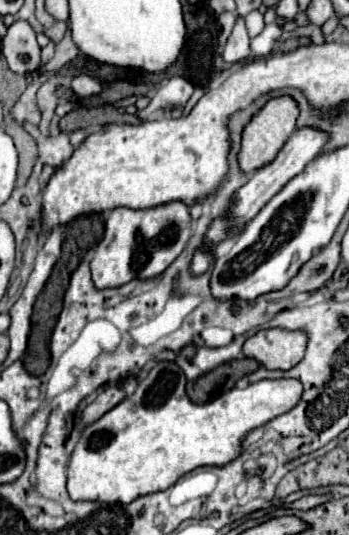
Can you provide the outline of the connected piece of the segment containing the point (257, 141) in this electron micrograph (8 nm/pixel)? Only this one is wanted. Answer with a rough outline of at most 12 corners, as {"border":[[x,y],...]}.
{"border":[[292,97],[270,99],[244,129],[242,171],[270,163],[294,133]]}

